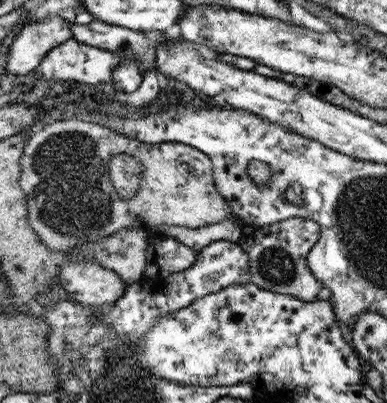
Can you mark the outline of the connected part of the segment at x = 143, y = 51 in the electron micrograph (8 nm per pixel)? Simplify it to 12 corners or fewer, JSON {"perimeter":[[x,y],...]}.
{"perimeter":[[95,20],[74,23],[72,39],[118,53],[116,91],[132,93],[170,43]]}

